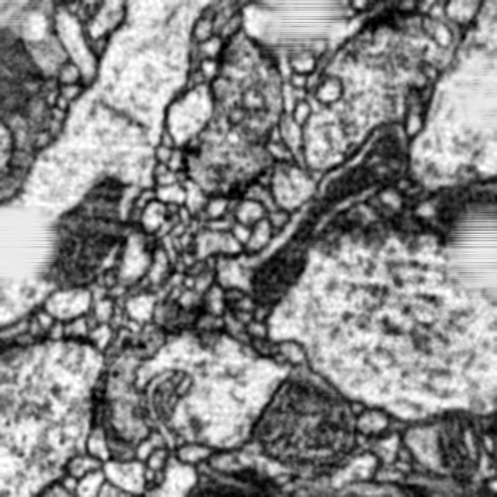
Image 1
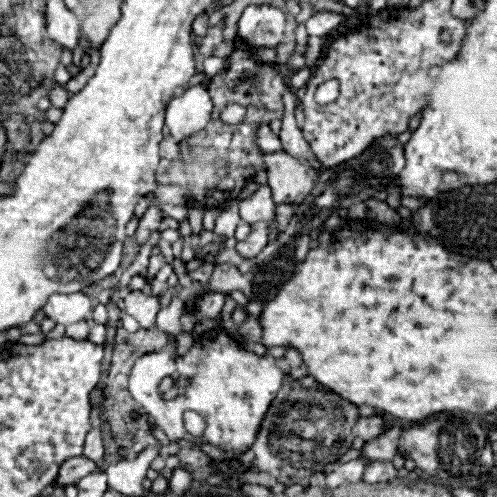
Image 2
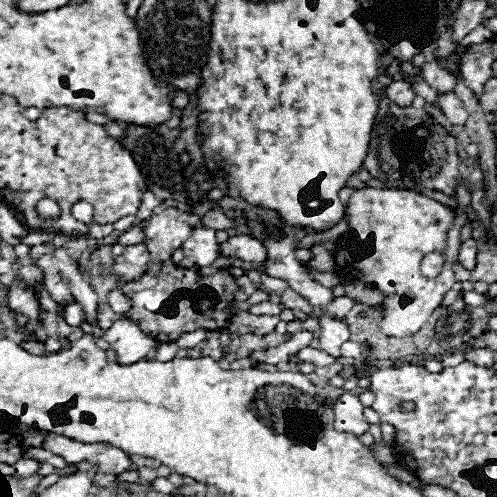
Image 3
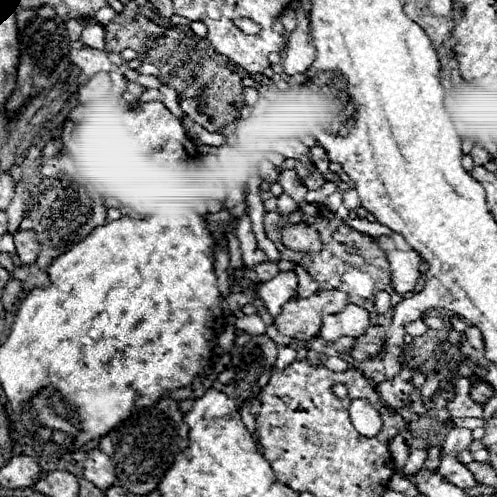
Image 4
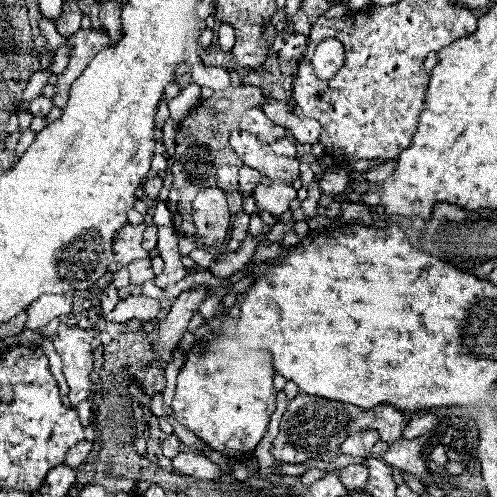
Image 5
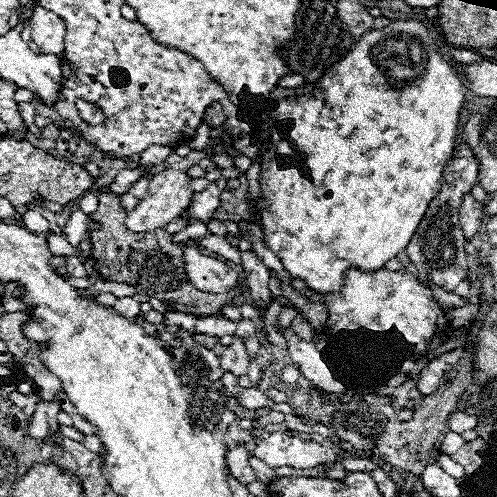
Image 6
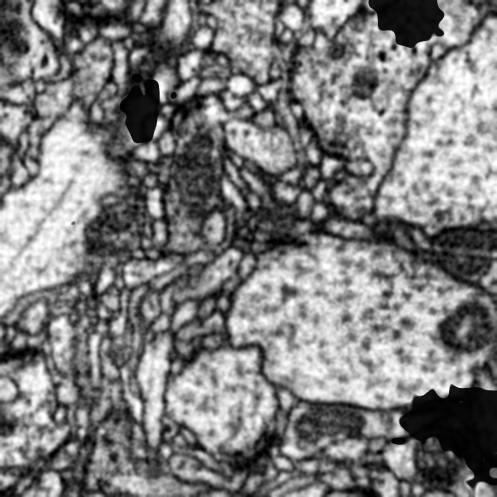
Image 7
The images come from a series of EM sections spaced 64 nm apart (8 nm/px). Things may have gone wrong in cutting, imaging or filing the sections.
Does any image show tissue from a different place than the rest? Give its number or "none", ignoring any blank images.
none

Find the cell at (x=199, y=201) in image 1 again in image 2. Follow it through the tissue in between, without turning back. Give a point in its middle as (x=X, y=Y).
(x=196, y=212)

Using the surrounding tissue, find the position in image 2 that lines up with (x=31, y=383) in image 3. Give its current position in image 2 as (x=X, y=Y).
(x=168, y=6)

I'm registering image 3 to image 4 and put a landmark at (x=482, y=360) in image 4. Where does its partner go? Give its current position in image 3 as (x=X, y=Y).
(x=6, y=336)

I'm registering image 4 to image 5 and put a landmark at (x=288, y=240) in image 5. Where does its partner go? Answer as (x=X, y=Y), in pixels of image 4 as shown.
(x=235, y=287)

